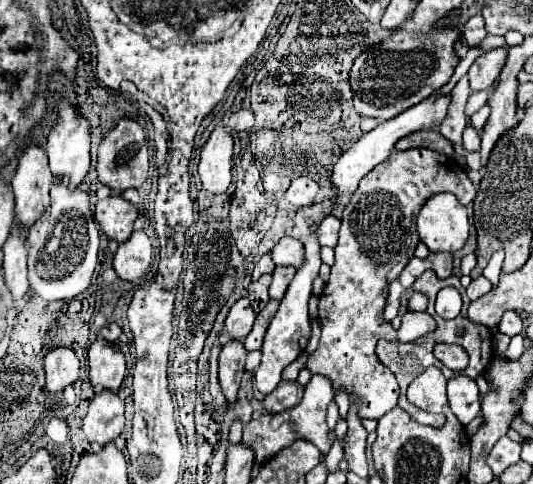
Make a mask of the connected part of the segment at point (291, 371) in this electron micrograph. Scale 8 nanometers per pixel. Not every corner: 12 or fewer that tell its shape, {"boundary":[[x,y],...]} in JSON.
{"boundary":[[300,354],[296,362],[284,368],[282,380],[296,380],[308,354]]}

